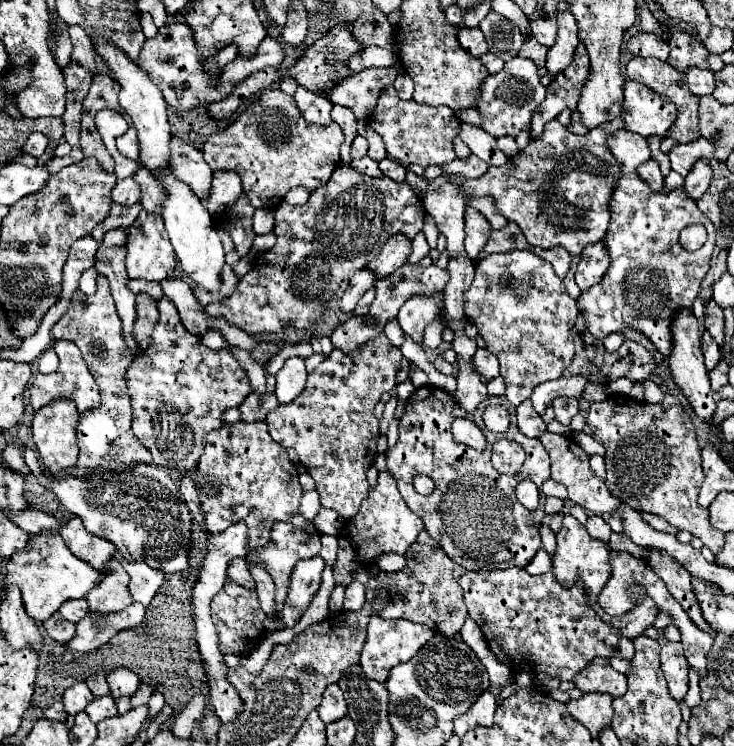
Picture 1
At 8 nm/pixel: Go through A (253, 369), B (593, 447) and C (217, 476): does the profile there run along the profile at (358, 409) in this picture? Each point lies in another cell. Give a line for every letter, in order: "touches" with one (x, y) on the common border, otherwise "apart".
A: apart
B: apart
C: touches (272, 437)

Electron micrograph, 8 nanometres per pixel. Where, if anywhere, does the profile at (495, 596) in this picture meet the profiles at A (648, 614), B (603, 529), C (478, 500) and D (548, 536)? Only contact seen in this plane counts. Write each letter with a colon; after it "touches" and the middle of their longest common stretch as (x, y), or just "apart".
A: touches (618, 631)
B: apart
C: touches (496, 569)
D: apart

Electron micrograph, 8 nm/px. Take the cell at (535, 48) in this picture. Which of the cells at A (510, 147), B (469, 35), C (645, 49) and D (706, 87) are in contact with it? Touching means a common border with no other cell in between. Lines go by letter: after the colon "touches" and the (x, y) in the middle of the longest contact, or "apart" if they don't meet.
A: apart
B: apart
C: apart
D: apart

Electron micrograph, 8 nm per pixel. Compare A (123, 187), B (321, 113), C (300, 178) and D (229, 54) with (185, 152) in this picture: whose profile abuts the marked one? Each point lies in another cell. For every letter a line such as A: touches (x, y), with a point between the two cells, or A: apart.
A: apart
B: apart
C: touches (206, 161)
D: apart

